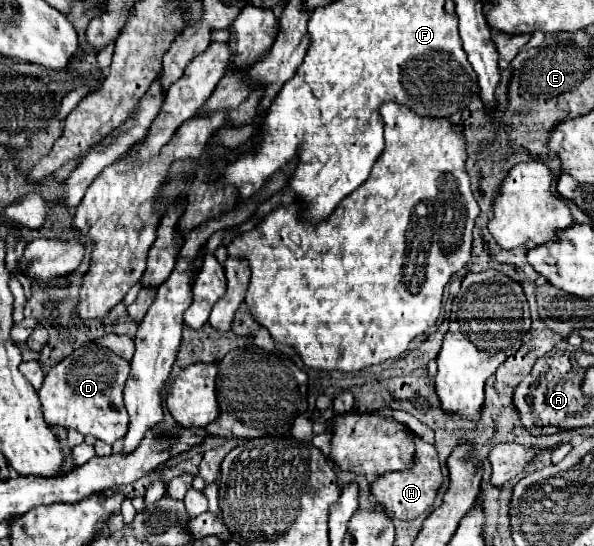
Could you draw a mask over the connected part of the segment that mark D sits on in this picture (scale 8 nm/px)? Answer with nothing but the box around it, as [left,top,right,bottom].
[38,343,130,443]

